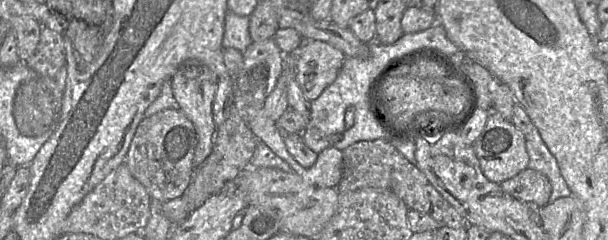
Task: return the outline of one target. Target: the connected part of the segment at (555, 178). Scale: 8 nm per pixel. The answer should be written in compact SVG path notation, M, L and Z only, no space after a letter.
M537 128L524 135L529 157L528 168L545 175L551 185L549 202L561 197L572 196L572 193L560 171L556 158L549 151Z

